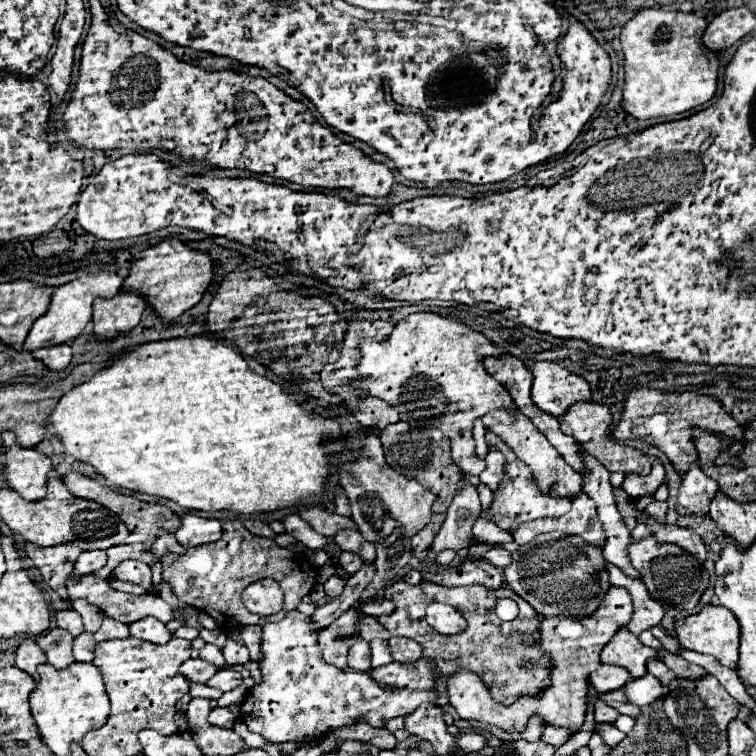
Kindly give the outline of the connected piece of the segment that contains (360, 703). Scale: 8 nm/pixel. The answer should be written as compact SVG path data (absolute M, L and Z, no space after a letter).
M298 609L288 611L278 623L266 623L262 627L262 659L258 661L262 681L256 683L242 707L240 715L246 727L260 733L266 741L316 741L330 729L366 721L372 727L384 727L388 719L408 715L422 703L434 703L436 691L408 691L392 687L380 687L370 673L344 671L328 665L322 659L318 645L320 631L314 629L312 617L302 615Z

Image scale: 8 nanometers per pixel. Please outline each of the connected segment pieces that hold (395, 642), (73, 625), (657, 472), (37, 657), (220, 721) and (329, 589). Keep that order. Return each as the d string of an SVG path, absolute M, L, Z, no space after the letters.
M390 637L390 651L392 659L400 663L412 663L422 657L422 647L414 639L404 639L404 637Z
M64 609L64 611L56 611L56 625L70 631L74 637L80 635L84 631L82 619L74 609Z
M656 461L650 469L648 475L626 475L622 489L630 495L630 497L644 497L644 495L654 495L654 491L658 489L658 485L664 483L664 467L660 461Z
M32 637L22 639L22 643L16 649L16 667L20 667L28 675L32 675L34 681L38 681L36 667L40 663L46 663L46 655L42 653L42 649L36 645L36 641Z
M214 707L210 711L210 717L208 721L216 727L226 727L226 729L232 729L234 725L234 713L228 709L228 707Z
M332 575L326 583L324 583L324 591L326 591L326 595L328 597L338 597L340 593L342 593L342 589L344 589L344 579L340 579L340 577L336 577L336 575Z

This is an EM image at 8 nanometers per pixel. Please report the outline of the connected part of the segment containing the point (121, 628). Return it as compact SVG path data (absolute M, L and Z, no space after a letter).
M104 617L104 623L102 627L94 633L94 639L96 641L104 641L104 639L126 639L130 635L128 631L128 625L120 623L120 621L114 621L110 617Z

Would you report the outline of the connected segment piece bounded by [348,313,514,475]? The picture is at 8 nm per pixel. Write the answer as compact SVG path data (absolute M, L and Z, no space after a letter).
M412 313L394 325L388 341L362 339L358 351L360 361L356 369L362 377L348 385L372 397L380 397L390 405L404 405L404 421L412 425L432 423L450 439L452 459L466 475L484 471L486 463L480 461L474 451L472 421L490 409L514 407L508 391L482 367L486 355L500 355L492 341L450 317Z

